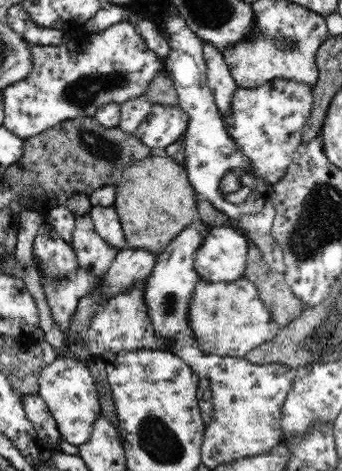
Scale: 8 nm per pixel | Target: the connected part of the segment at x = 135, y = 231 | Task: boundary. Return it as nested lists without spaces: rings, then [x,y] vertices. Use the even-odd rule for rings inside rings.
[[[161,153],[133,161],[115,186],[117,198],[113,208],[118,213],[127,250],[149,250],[160,254],[187,226],[199,220],[199,197],[189,181],[185,165]]]

